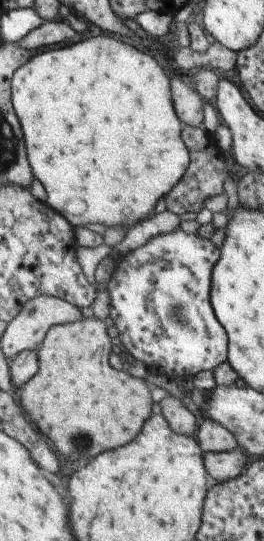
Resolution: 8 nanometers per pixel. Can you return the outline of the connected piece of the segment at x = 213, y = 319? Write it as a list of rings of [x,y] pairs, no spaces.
[[[180,227],[176,231],[173,231],[173,233],[159,235],[159,237],[151,239],[147,245],[129,253],[127,256],[121,256],[115,259],[115,269],[111,279],[108,281],[106,291],[110,299],[109,317],[119,332],[117,341],[121,345],[125,356],[135,358],[136,360],[139,359],[143,364],[149,367],[155,367],[161,374],[165,374],[167,377],[177,381],[192,379],[197,373],[201,373],[201,371],[214,372],[223,363],[228,362],[230,343],[228,334],[226,333],[226,327],[218,321],[214,307],[211,307],[212,277],[215,265],[219,259],[220,247],[215,247],[210,239],[203,239],[203,237],[199,237],[197,234],[185,233],[185,231],[181,231]]]

